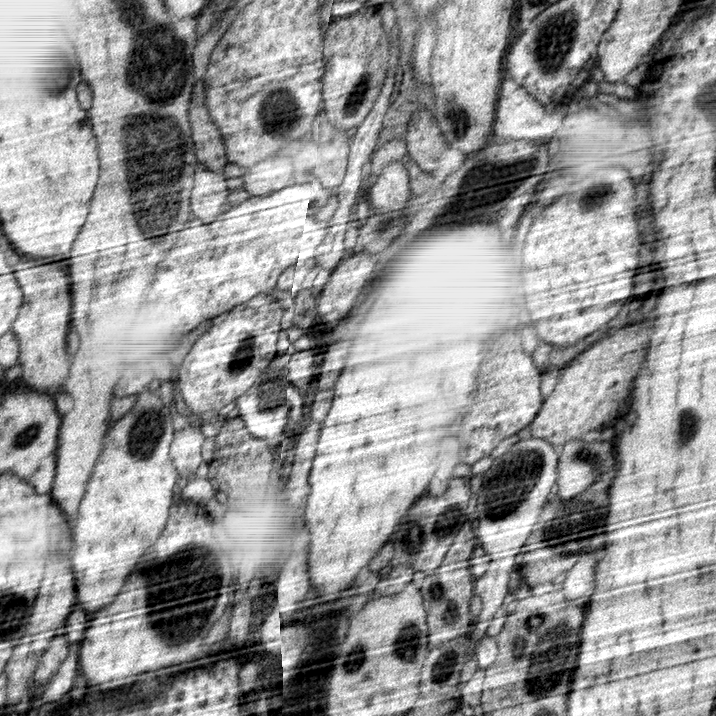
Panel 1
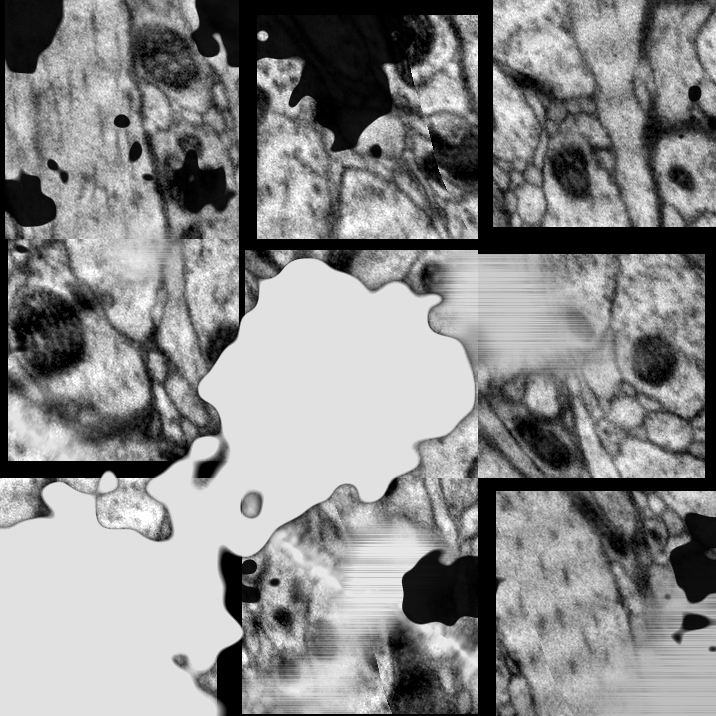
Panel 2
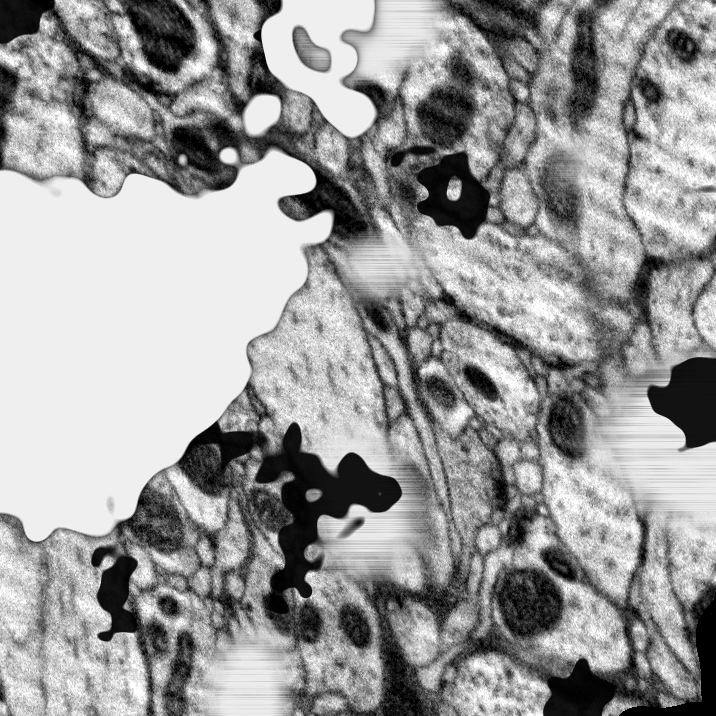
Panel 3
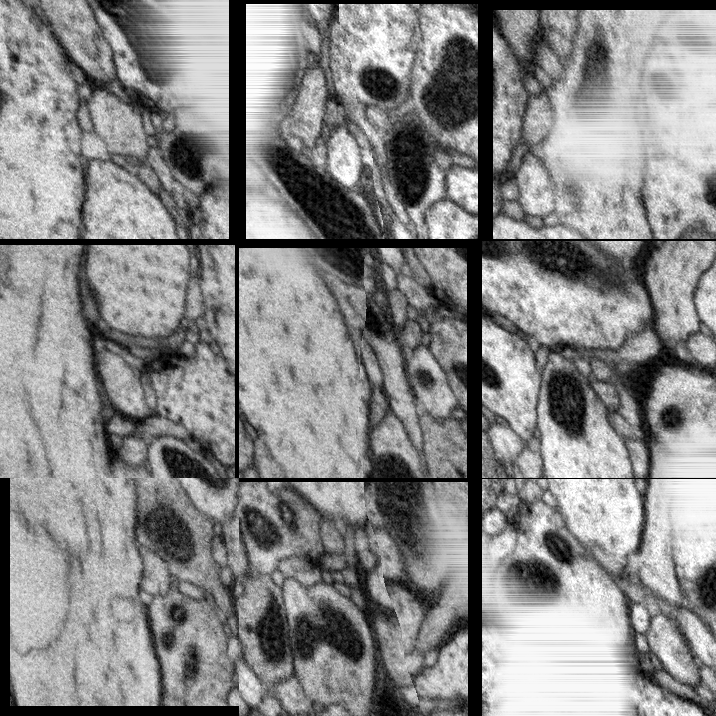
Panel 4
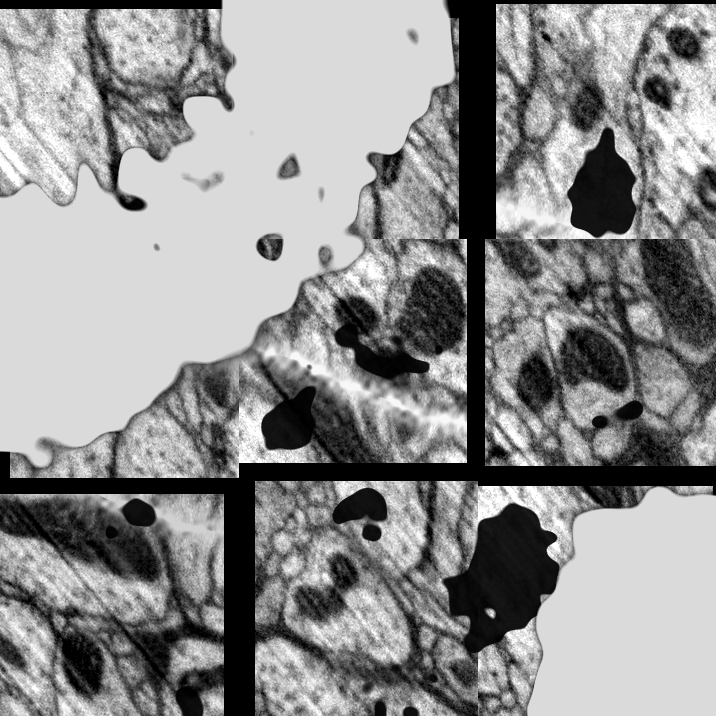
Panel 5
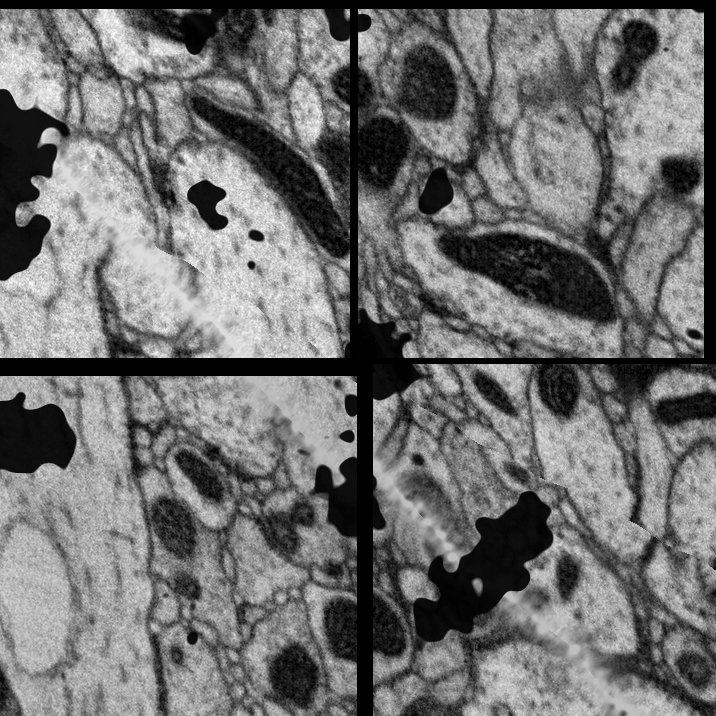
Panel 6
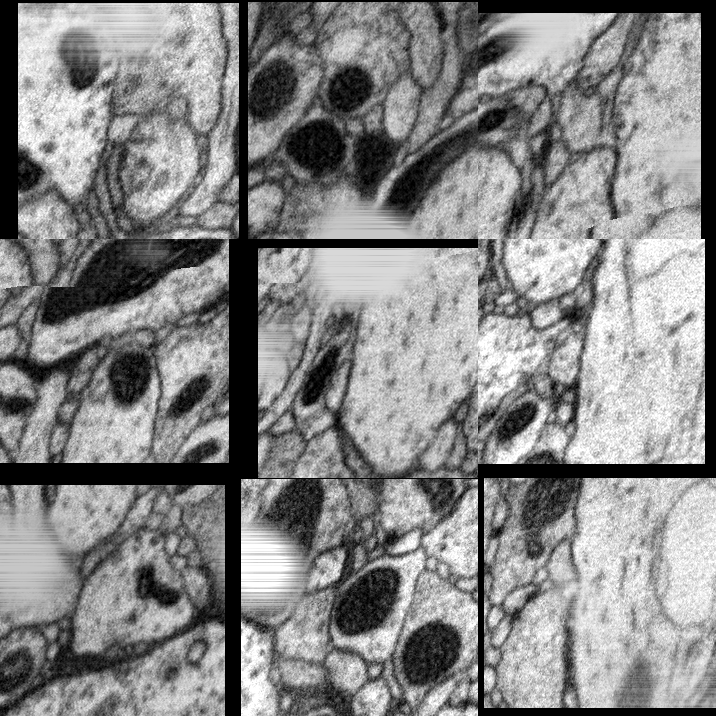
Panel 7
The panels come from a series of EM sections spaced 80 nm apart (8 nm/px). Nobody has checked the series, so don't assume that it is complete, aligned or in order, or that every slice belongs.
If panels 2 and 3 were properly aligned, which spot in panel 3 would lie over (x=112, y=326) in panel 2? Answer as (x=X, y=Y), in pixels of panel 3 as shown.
(x=595, y=600)

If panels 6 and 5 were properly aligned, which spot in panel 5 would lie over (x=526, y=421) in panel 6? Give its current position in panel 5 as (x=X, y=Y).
(x=49, y=689)

